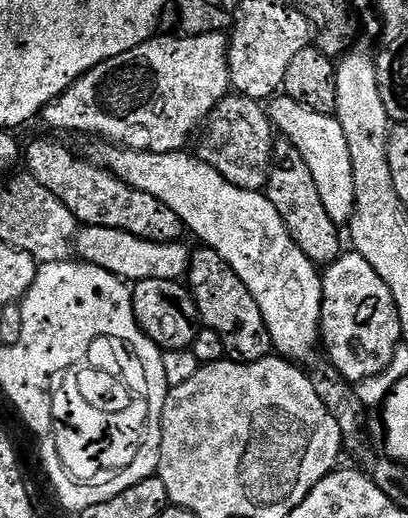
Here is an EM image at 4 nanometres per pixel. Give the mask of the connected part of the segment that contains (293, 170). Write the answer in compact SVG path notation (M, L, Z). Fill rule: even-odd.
M284 139L273 142L273 165L269 169L267 196L279 211L283 223L287 223L303 255L307 255L307 259L311 259L314 265L324 267L341 256L343 246L341 246L341 237L337 234L340 233L339 227L323 207L319 187L315 187L315 178L311 176L303 155L299 155L297 148Z

